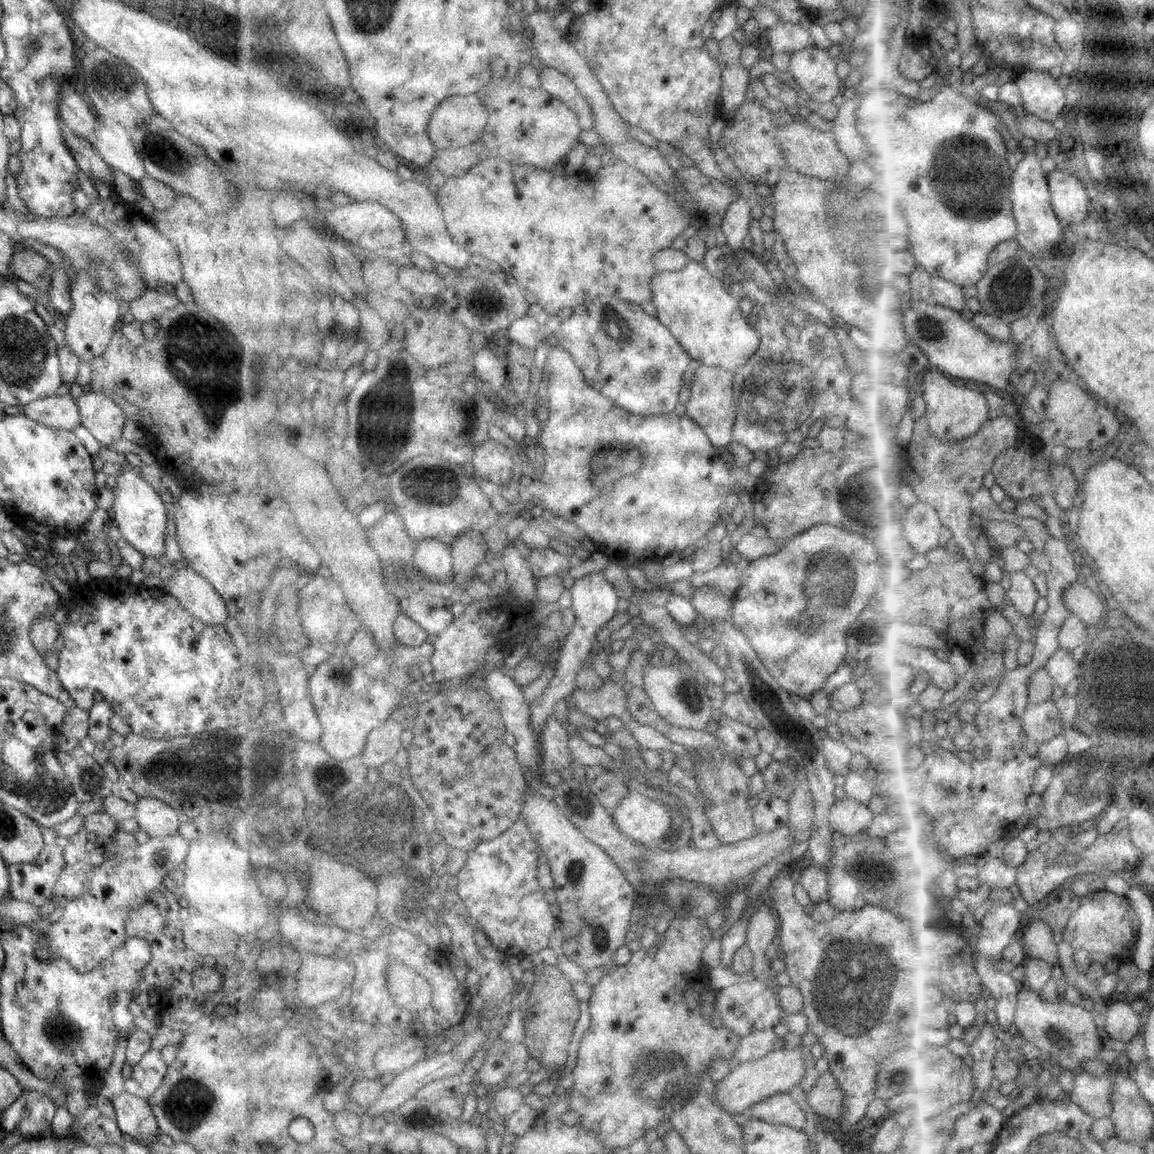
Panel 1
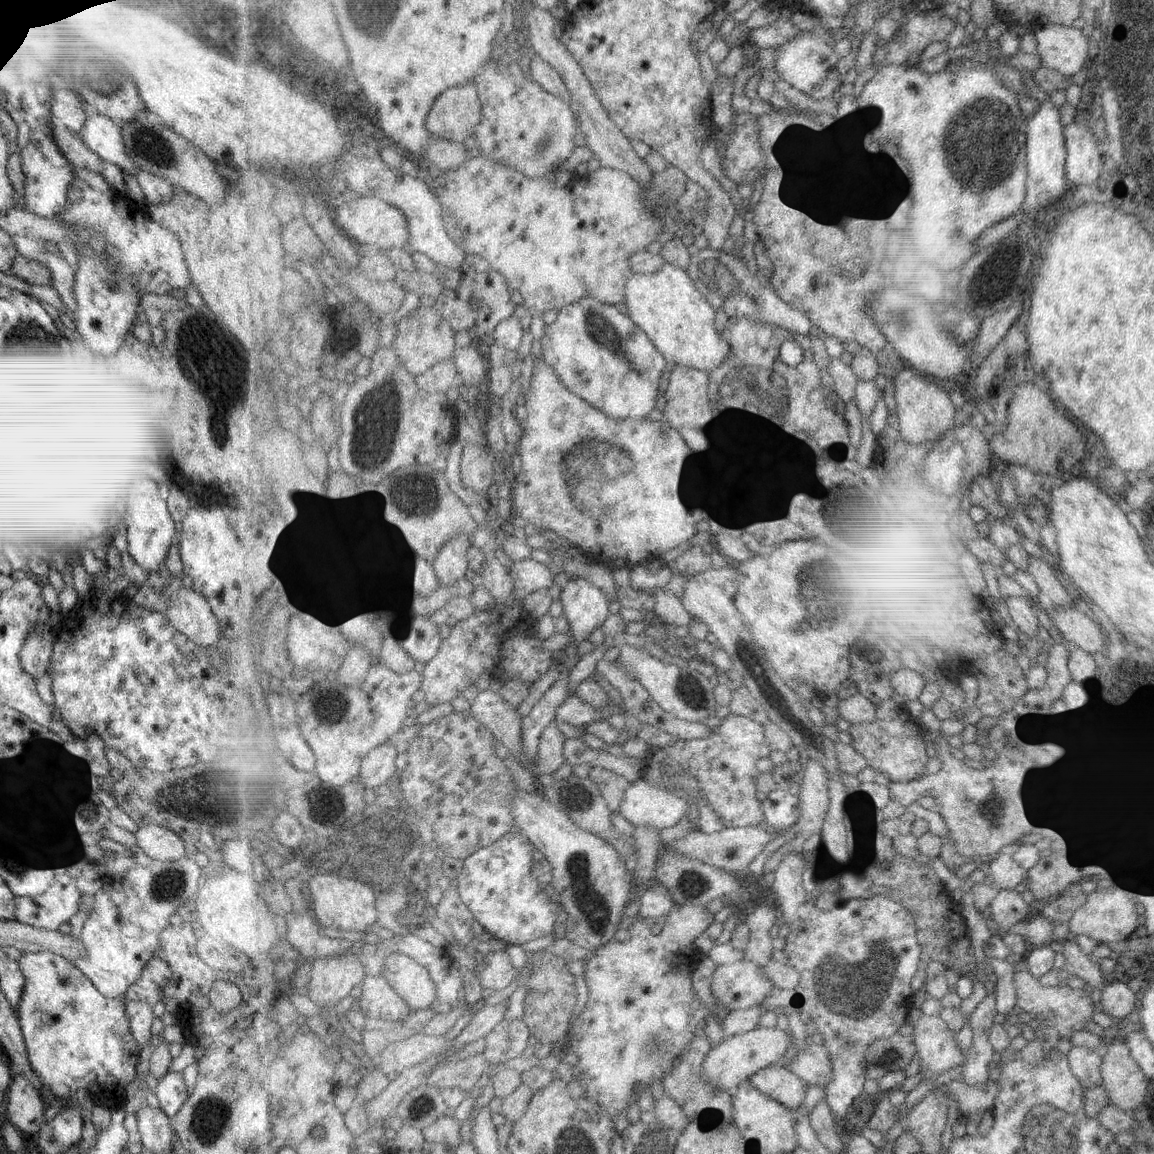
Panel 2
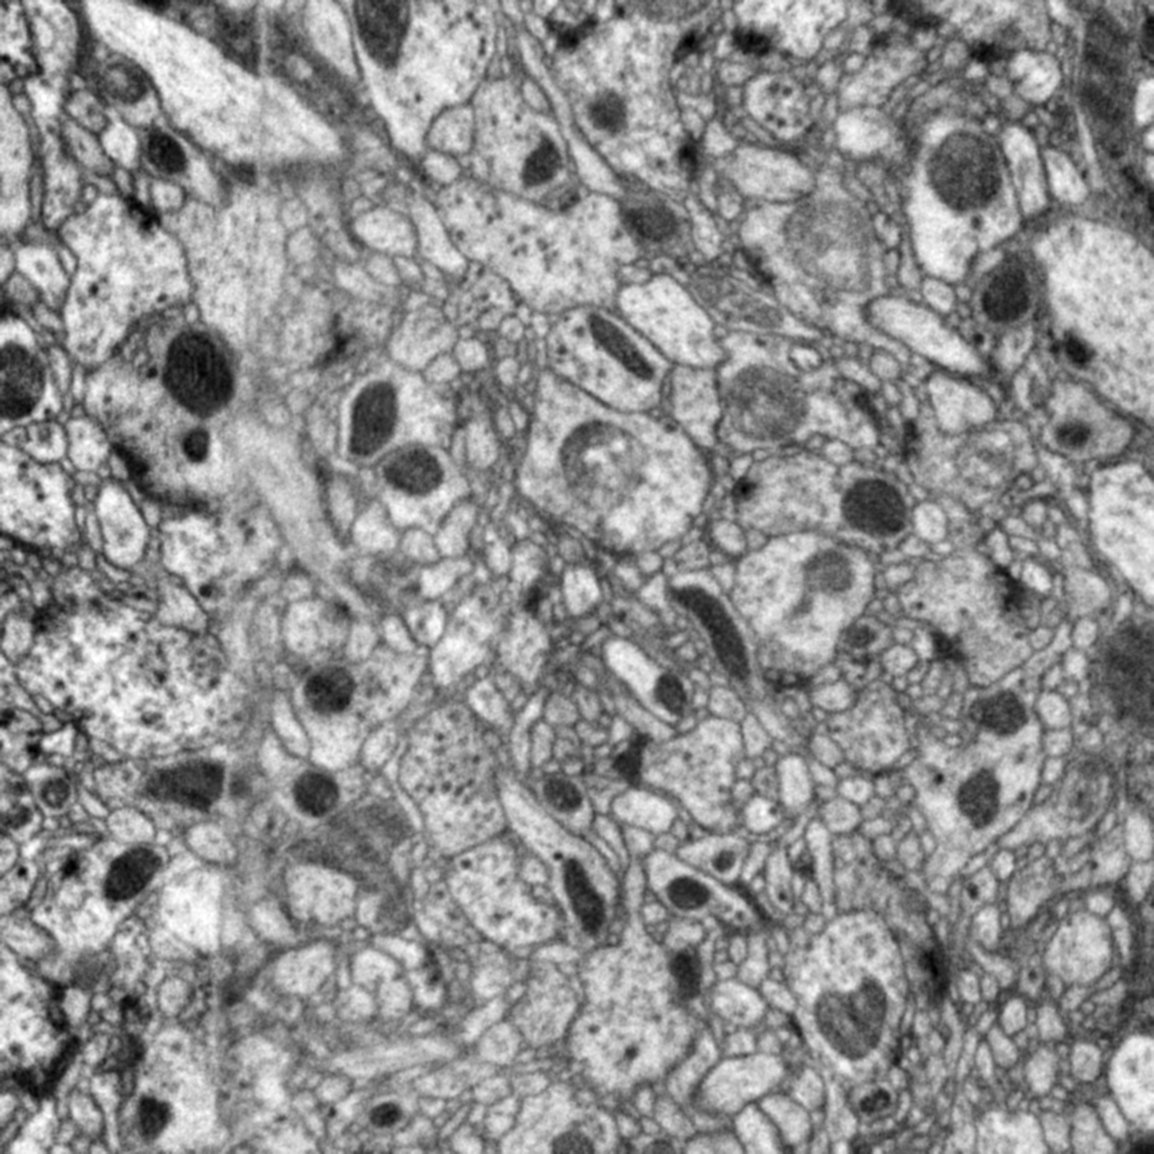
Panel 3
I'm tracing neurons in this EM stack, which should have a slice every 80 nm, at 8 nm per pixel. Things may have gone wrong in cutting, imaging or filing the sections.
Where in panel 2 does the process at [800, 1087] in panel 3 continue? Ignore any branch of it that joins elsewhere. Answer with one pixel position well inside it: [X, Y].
[815, 1067]

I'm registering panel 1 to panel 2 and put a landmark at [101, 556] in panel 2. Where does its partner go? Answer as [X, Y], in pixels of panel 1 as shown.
[94, 536]

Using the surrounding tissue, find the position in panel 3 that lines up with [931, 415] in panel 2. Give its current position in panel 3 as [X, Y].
[970, 414]

